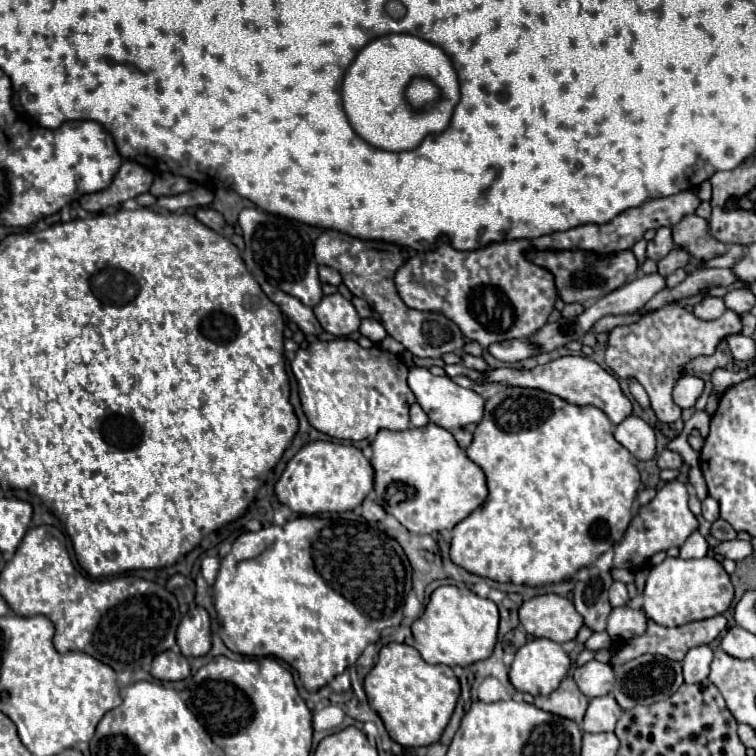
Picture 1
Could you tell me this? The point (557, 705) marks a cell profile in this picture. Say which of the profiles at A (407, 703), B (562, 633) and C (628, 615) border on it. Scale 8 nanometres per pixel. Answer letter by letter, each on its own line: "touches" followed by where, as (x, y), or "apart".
A: apart
B: apart
C: apart

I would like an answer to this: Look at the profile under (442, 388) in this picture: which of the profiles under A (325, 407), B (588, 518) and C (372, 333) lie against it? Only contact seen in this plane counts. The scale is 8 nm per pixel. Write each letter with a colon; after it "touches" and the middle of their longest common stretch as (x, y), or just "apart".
A: touches (408, 385)
B: touches (483, 410)
C: apart

